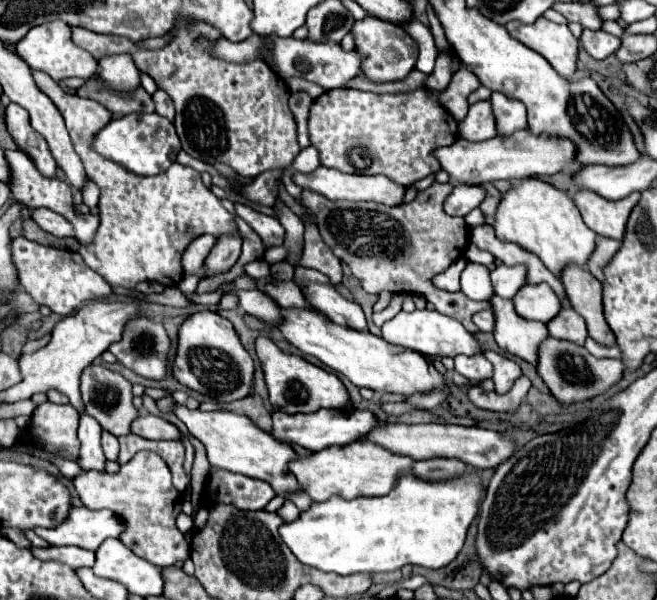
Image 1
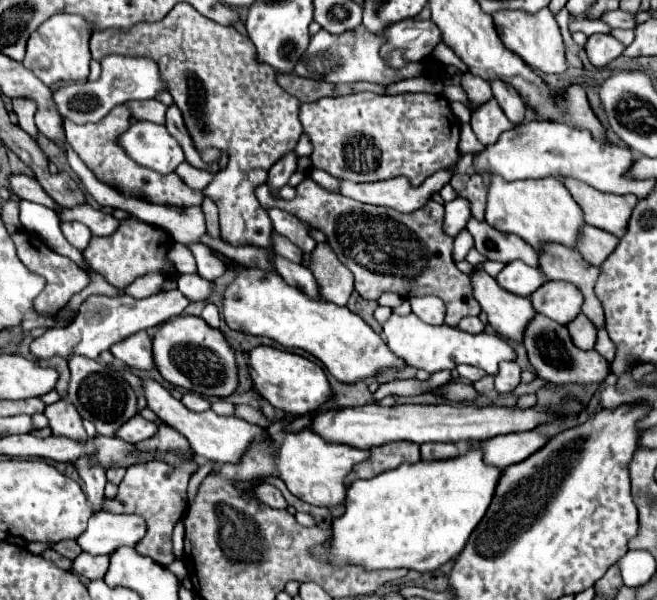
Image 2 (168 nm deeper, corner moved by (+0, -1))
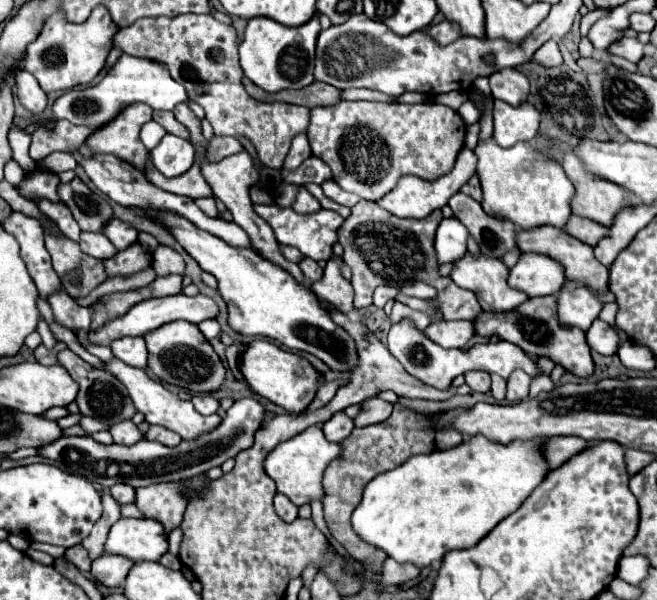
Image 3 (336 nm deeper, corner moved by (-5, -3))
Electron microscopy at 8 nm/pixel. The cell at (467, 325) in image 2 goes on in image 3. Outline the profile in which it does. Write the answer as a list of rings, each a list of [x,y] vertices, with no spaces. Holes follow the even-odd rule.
[[[436,321],[430,327],[426,327],[422,333],[430,341],[446,349],[452,349],[452,347],[462,347],[470,341],[470,337],[474,335],[472,325],[474,325],[472,321]]]

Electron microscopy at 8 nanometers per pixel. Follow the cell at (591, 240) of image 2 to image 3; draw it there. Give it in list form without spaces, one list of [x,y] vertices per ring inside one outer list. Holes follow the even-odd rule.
[[[576,215],[568,219],[568,225],[564,229],[568,235],[576,237],[578,241],[584,241],[590,247],[594,247],[602,237],[608,235],[606,225],[596,225],[596,221],[588,221],[586,217],[576,217]]]

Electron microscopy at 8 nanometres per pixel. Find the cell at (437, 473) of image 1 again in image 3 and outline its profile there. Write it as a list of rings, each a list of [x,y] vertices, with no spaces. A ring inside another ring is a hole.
[[[454,427],[448,429],[436,429],[436,449],[450,449],[462,443],[462,433],[456,431]]]

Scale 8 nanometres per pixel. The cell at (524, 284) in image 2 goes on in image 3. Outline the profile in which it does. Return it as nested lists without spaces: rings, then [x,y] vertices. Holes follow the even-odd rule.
[[[522,253],[508,277],[508,283],[524,291],[528,297],[558,295],[566,281],[560,261],[540,253]]]

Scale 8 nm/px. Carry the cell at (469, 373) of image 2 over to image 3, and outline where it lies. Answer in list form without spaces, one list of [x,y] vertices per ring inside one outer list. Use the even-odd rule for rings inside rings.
[[[468,371],[464,377],[466,377],[466,385],[472,391],[490,393],[490,373],[484,373],[484,371]]]

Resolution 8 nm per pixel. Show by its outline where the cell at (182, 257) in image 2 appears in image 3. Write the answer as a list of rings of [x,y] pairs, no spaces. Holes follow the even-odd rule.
[[[158,245],[158,249],[152,253],[152,267],[154,267],[154,257],[156,257],[156,275],[184,273],[184,259],[174,249]]]

